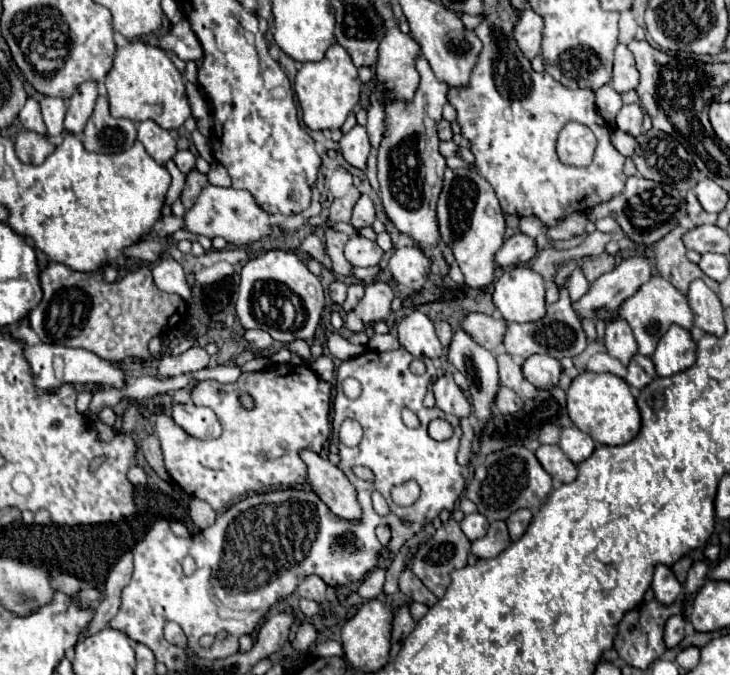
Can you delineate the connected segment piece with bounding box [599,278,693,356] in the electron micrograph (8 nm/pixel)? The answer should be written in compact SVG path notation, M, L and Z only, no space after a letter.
M651 278L649 282L645 282L631 298L627 298L621 304L621 308L617 312L607 314L607 310L599 310L599 318L603 318L603 320L609 320L615 314L619 314L621 318L625 318L629 322L633 336L637 340L637 346L639 346L639 354L643 354L643 356L653 354L657 342L669 330L671 324L677 324L685 330L693 328L693 312L687 304L687 298L673 284L669 284L665 278Z

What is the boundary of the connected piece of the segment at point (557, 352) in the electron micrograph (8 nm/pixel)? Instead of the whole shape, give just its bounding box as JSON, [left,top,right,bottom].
[503,286,587,360]

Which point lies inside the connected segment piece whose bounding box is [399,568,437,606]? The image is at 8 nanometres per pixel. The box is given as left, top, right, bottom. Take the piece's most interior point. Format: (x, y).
(409, 584)

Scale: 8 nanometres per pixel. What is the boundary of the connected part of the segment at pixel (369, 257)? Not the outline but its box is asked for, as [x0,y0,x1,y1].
[345,236,383,266]

